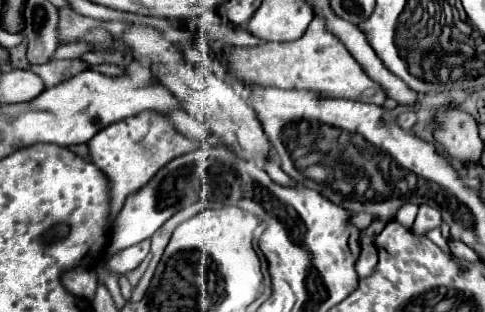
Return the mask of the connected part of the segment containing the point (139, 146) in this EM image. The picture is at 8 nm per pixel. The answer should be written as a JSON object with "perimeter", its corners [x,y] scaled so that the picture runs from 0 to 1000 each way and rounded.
{"perimeter":[[[311,353],[270,372],[262,385],[245,385],[237,397],[225,397],[208,423],[200,423],[184,449],[184,487],[188,487],[192,526],[208,538],[216,564],[233,583],[229,590],[229,705],[237,705],[237,686],[254,660],[258,628],[266,628],[266,615],[278,615],[282,603],[299,596],[303,577],[311,577],[311,564],[320,564],[340,519],[353,519],[357,506],[386,494],[402,474],[410,474],[406,449],[381,442],[357,410],[344,372],[332,372],[328,359],[311,359]]]}

